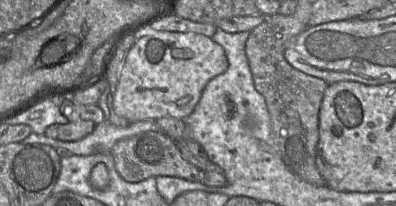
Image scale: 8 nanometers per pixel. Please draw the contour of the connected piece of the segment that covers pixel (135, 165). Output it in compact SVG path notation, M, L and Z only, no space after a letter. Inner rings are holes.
M147 131L118 141L110 150L120 176L136 183L149 177L178 177L192 182L202 182L202 171L185 160L174 140L163 132Z

